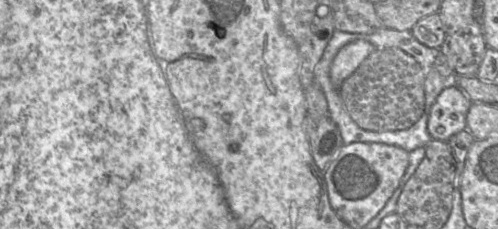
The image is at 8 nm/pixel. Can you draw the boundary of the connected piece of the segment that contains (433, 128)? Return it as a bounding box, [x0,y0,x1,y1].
[427,86,472,141]

